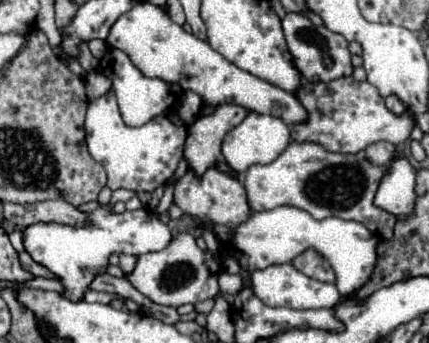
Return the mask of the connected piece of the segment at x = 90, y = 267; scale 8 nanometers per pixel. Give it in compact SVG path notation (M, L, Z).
M104 205L88 213L84 227L72 227L62 223L34 223L22 231L22 241L26 253L40 265L44 265L50 273L54 273L62 287L68 301L82 301L84 293L90 289L90 283L96 275L106 273L108 259L112 253L116 255L144 255L152 251L162 251L166 243L170 243L172 235L170 229L158 221L158 217L146 209L124 211L124 213L110 213Z

